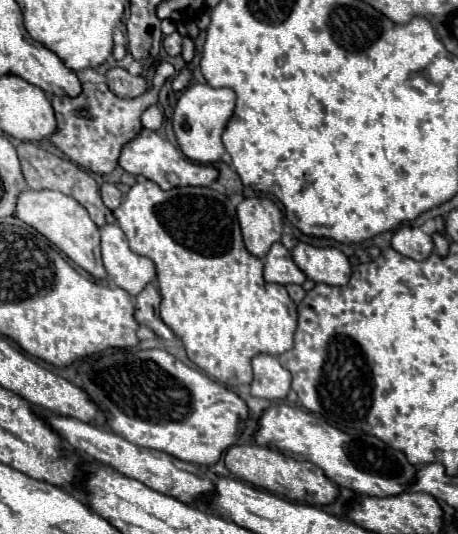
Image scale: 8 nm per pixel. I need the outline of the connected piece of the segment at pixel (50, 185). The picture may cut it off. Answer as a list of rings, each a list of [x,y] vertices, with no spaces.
[[[20,142],[16,146],[16,152],[18,152],[18,158],[20,158],[22,174],[26,178],[28,188],[32,188],[32,190],[44,190],[44,188],[48,188],[48,190],[58,190],[58,192],[62,192],[66,196],[72,196],[74,200],[78,200],[88,210],[88,214],[90,214],[90,218],[94,220],[96,226],[104,226],[104,224],[116,222],[114,214],[104,206],[104,202],[100,198],[98,184],[80,166],[76,166],[74,162],[70,162],[66,158],[60,158],[60,156],[56,156],[56,154],[40,148],[40,146],[36,146],[36,144],[32,144],[32,142]]]

